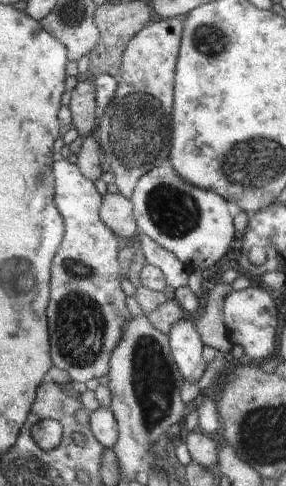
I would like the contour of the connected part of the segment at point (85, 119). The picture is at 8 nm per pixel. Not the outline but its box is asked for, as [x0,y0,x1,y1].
[70,79,96,135]

